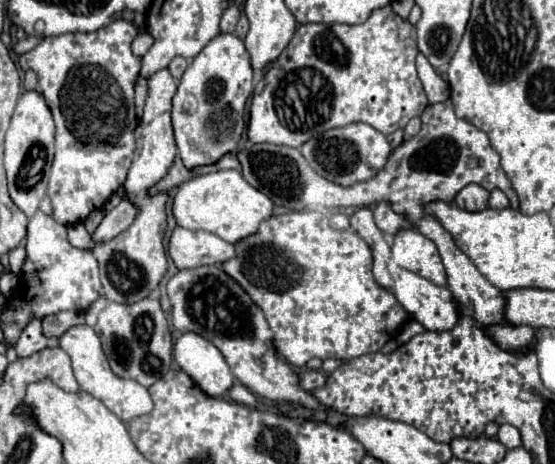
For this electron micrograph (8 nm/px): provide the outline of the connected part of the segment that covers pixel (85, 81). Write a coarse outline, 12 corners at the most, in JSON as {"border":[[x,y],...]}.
{"border":[[138,27],[20,55],[56,121],[52,217],[82,223],[126,179]]}

